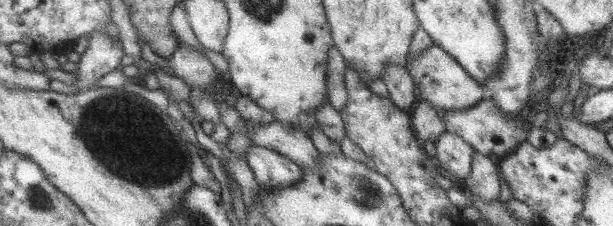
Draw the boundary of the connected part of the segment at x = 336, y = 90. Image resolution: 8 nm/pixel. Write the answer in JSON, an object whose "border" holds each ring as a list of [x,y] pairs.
{"border":[[[333,46],[329,52],[328,59],[328,102],[339,112],[348,104],[348,88],[345,72],[347,71],[346,61],[343,53]]]}

